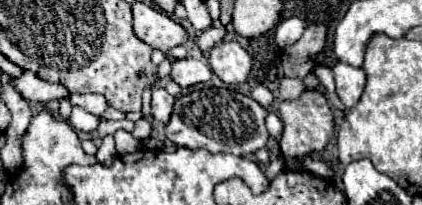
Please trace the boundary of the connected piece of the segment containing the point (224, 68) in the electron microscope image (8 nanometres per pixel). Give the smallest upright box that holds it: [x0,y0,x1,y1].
[208,40,252,86]

